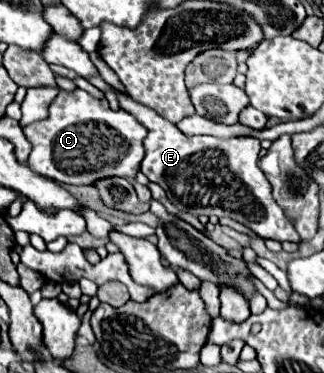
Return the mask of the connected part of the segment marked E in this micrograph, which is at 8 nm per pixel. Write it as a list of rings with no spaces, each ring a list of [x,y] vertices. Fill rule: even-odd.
[[[118,93],[118,99],[120,107],[132,113],[148,129],[148,137],[144,141],[146,157],[142,161],[142,173],[166,191],[172,205],[194,215],[232,217],[250,227],[262,239],[300,243],[300,235],[284,211],[276,205],[272,187],[258,167],[260,141],[256,137],[186,137],[174,123],[160,117],[154,109],[140,105],[122,93]],[[222,167],[228,171],[222,171]]]

